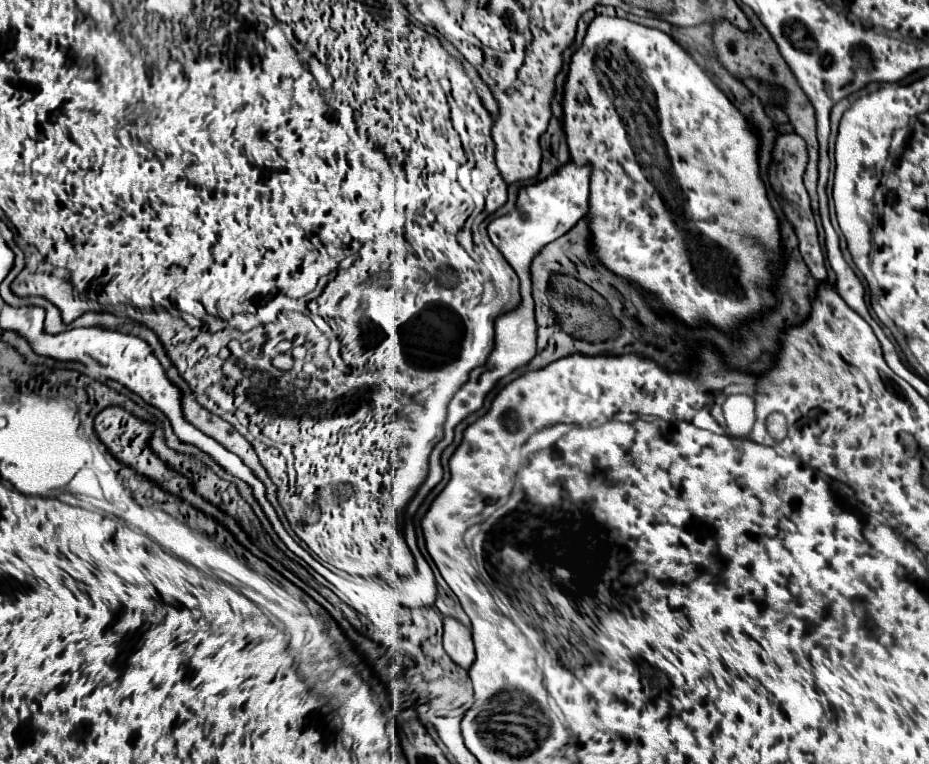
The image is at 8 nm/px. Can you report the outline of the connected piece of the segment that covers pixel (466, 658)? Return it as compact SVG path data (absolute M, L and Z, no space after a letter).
M451 616L443 618L443 626L445 626L445 634L443 634L443 648L445 648L445 652L459 666L469 670L473 660L475 660L471 630L467 626L463 626L459 620L451 618Z

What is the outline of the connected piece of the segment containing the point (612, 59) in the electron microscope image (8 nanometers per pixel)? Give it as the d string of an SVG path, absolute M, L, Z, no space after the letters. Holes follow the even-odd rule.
M595 16L587 28L583 46L573 54L569 76L565 82L563 98L563 124L569 140L571 160L577 164L591 164L591 198L589 198L589 218L591 218L591 246L605 266L617 276L631 280L633 284L655 294L651 298L653 306L665 306L679 320L689 326L699 326L701 322L711 322L725 332L731 332L741 322L759 316L765 306L773 306L773 296L769 292L771 272L769 260L779 258L779 220L772 208L763 181L759 178L757 164L757 136L749 128L743 114L729 102L729 98L709 80L709 76L697 66L697 62L665 32L657 28L647 28L625 18ZM581 90L587 92L587 102L579 98Z

